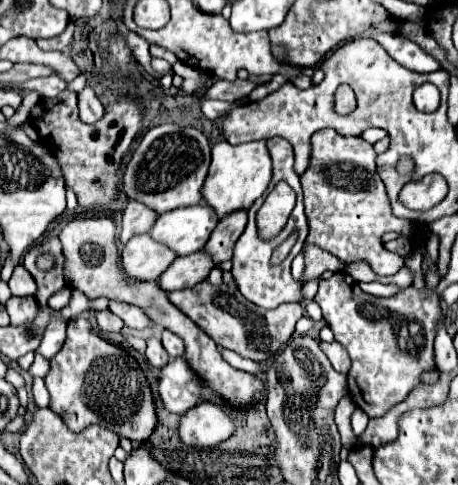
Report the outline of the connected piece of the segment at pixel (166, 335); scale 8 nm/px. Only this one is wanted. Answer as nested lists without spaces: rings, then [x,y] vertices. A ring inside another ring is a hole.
[[[163,330],[161,342],[163,342],[163,346],[165,346],[165,350],[167,350],[167,354],[169,354],[171,358],[181,358],[181,356],[185,354],[185,344],[183,344],[183,340],[181,340],[177,334],[173,334],[171,330]]]

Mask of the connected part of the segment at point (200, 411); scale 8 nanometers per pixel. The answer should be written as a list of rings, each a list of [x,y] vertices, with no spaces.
[[[201,402],[181,416],[177,434],[187,446],[213,448],[229,438],[233,430],[235,422],[227,410],[211,402]]]

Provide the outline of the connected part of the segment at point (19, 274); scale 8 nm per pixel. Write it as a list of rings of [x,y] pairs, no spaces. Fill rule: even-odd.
[[[19,264],[9,280],[9,288],[13,296],[33,296],[35,294],[35,280],[33,276]]]

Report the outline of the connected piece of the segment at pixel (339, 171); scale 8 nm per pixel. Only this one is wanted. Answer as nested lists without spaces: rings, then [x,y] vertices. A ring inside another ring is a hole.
[[[321,130],[311,138],[311,160],[301,176],[305,214],[309,220],[307,244],[315,244],[335,254],[341,262],[351,264],[365,260],[381,276],[395,274],[403,266],[399,254],[387,252],[381,244],[385,232],[409,234],[409,220],[391,214],[385,186],[375,172],[375,150],[359,136],[341,136],[335,130]]]

